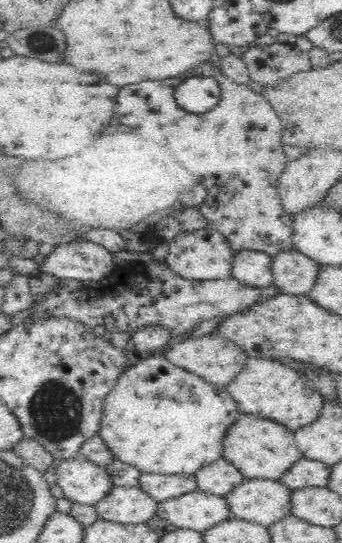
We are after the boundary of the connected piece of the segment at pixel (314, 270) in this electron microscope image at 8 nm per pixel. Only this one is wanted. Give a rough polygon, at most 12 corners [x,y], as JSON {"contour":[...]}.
{"contour":[[295,248],[273,256],[274,283],[286,294],[309,293],[318,261]]}

